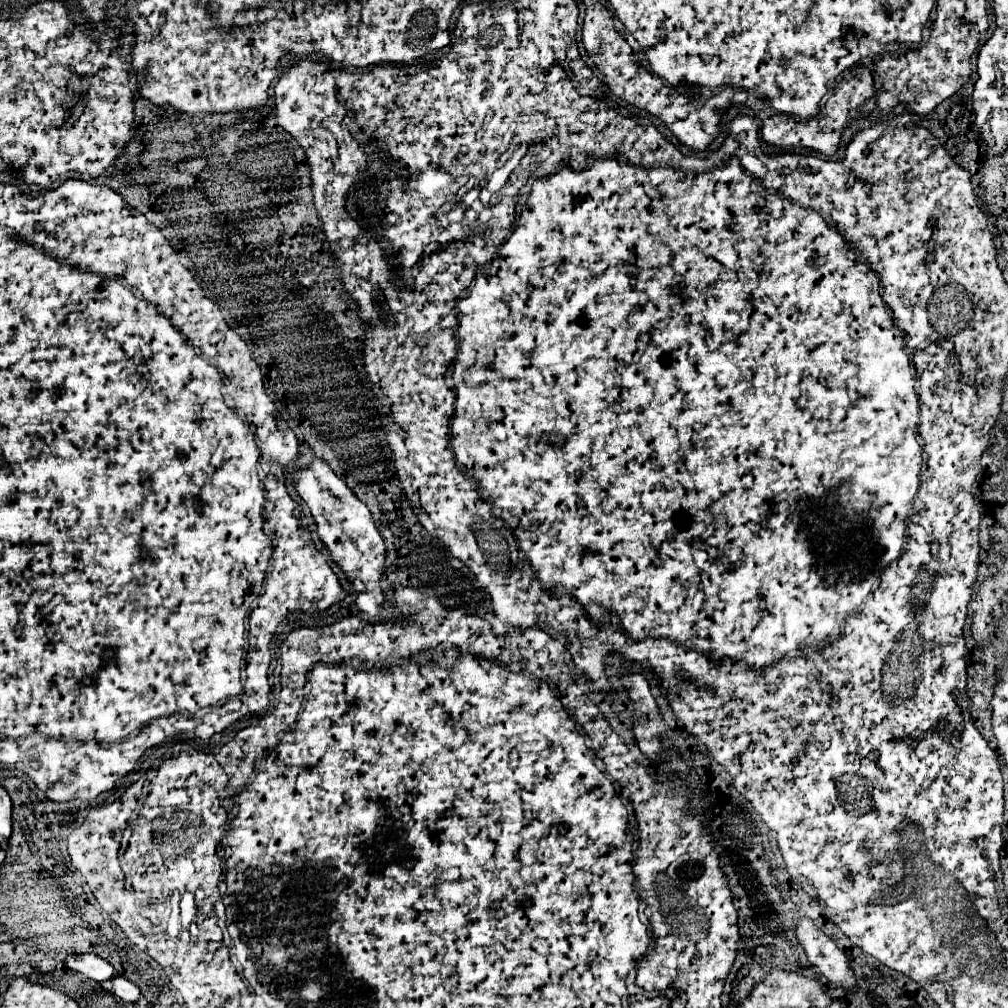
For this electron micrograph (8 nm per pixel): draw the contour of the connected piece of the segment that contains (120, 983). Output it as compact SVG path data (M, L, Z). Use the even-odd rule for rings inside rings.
M122 975L110 977L110 981L104 981L102 987L106 991L110 991L112 995L120 997L122 1001L128 1001L128 1003L136 1003L140 999L140 989L132 981L128 981L126 977L122 977Z

